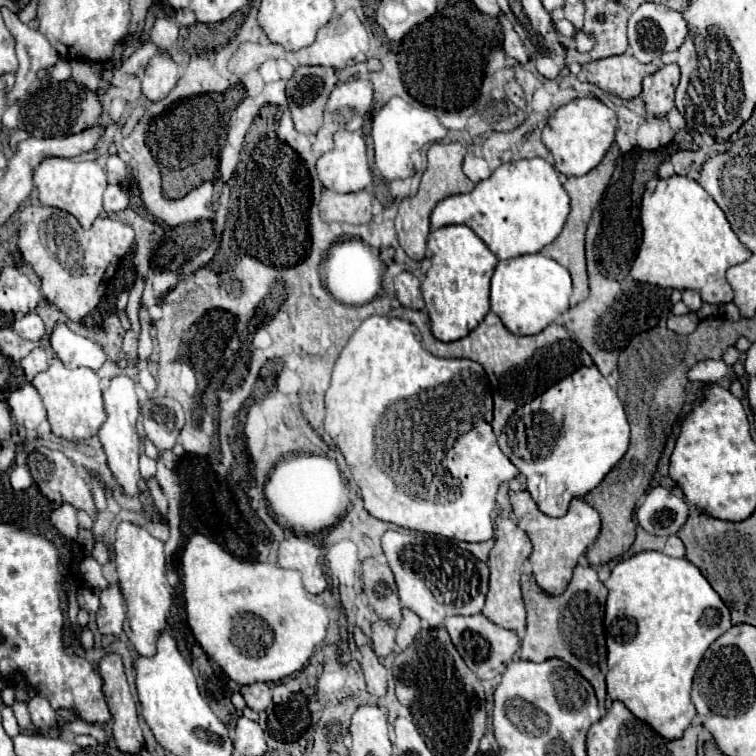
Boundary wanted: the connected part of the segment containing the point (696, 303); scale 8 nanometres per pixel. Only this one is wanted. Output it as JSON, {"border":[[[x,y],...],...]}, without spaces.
{"border":[[[684,290],[684,292],[682,292],[682,302],[684,302],[692,312],[696,312],[696,310],[702,306],[702,298],[700,298],[700,294],[694,292],[694,290]]]}

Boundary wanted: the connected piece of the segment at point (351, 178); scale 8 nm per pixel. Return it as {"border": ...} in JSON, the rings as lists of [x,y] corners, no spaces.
{"border":[[[336,132],[334,148],[316,162],[316,174],[332,192],[360,192],[370,186],[372,172],[368,168],[362,132]]]}

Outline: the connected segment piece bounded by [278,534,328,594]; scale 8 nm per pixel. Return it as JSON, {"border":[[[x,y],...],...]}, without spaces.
{"border":[[[288,534],[278,548],[278,564],[282,568],[294,568],[302,572],[304,588],[310,594],[320,594],[326,590],[326,578],[322,572],[322,550],[306,536]]]}

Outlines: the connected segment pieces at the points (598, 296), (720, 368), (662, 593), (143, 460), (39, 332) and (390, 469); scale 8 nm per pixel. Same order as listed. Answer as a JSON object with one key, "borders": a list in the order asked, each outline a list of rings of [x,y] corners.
{"borders":[[[[596,210],[592,216],[594,218],[588,224],[588,232],[586,232],[586,264],[588,264],[588,278],[590,278],[590,296],[584,302],[570,308],[562,318],[564,318],[564,326],[568,334],[576,338],[576,342],[582,348],[586,348],[586,352],[592,356],[598,370],[604,376],[608,376],[616,368],[620,352],[628,346],[634,334],[646,328],[654,328],[668,318],[670,300],[668,300],[666,290],[658,286],[632,282],[630,278],[626,278],[626,282],[616,282],[616,280],[604,278],[598,272],[594,264],[592,248],[594,248],[594,240],[598,234],[598,226],[600,226],[600,212]]],[[[702,360],[688,370],[692,382],[718,382],[728,374],[728,366],[722,360]]],[[[656,550],[640,552],[618,562],[604,586],[608,588],[604,614],[608,644],[608,696],[624,702],[636,718],[648,722],[664,738],[680,738],[696,716],[696,708],[690,700],[694,672],[708,646],[732,628],[730,610],[692,562],[686,558],[670,558]]],[[[146,454],[140,456],[140,474],[142,478],[152,478],[156,474],[156,460],[154,458],[148,458]]],[[[30,312],[22,318],[18,318],[12,328],[20,338],[26,338],[26,340],[32,340],[32,342],[38,342],[46,334],[46,326],[36,312]]],[[[370,316],[352,334],[352,338],[348,340],[348,344],[344,346],[344,350],[340,352],[340,356],[334,364],[332,382],[330,382],[330,388],[326,392],[324,428],[332,436],[332,440],[340,448],[340,452],[344,454],[346,464],[348,464],[356,484],[360,486],[360,492],[364,498],[364,508],[374,518],[384,520],[384,522],[392,522],[392,524],[402,526],[402,528],[432,532],[432,534],[440,534],[440,536],[464,540],[464,542],[486,542],[492,538],[492,510],[496,504],[498,486],[502,482],[516,478],[518,468],[498,448],[496,434],[492,432],[492,392],[488,390],[486,372],[478,362],[466,360],[466,358],[438,358],[422,348],[420,340],[412,332],[412,324],[408,320],[400,320],[400,318],[392,318],[392,316]]]]}

